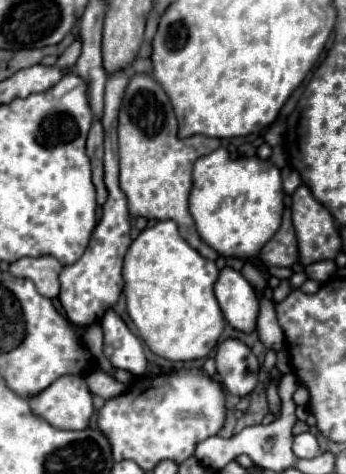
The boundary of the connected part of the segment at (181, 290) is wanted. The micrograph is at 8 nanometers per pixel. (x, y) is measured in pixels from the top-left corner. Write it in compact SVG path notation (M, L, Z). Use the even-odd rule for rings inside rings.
M157 221L131 243L123 265L123 295L129 317L155 355L169 361L193 361L215 349L225 327L213 293L217 277L217 265L187 245L173 221Z

